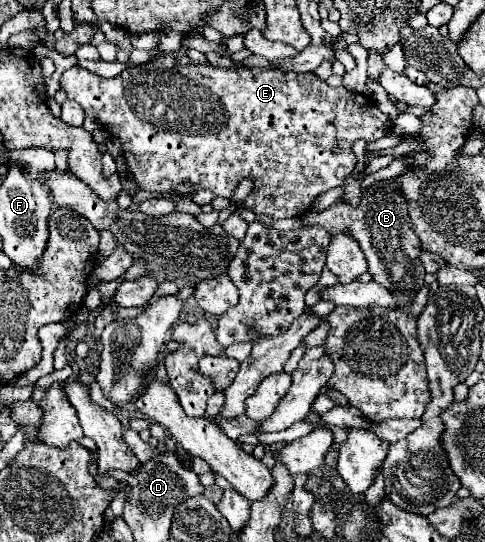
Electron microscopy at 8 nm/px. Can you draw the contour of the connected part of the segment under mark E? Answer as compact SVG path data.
M166 56L166 58L156 58L152 62L140 64L140 66L128 66L122 74L114 76L114 78L100 78L90 74L88 70L76 65L65 71L60 78L60 86L62 90L66 90L67 98L78 102L86 116L96 118L102 126L106 126L106 130L116 136L122 144L122 152L128 164L128 170L132 174L132 178L136 180L136 184L142 190L150 190L156 192L160 196L164 194L192 194L196 190L210 190L214 196L222 196L222 198L230 198L236 190L236 186L240 184L240 180L250 178L254 182L252 192L240 202L242 208L252 210L256 216L272 216L274 220L280 218L296 218L308 212L310 204L314 202L314 198L330 188L338 188L344 184L344 180L352 174L354 166L356 166L356 156L352 152L352 142L358 138L364 138L366 142L374 142L382 136L386 136L390 132L390 116L380 112L380 108L372 102L372 98L366 98L364 94L356 94L346 90L344 86L332 88L328 86L322 78L318 78L316 74L308 72L308 74L296 74L296 72L282 72L282 70L264 70L264 68L222 68L222 66L212 66L212 64L196 64L192 62L188 56Z

